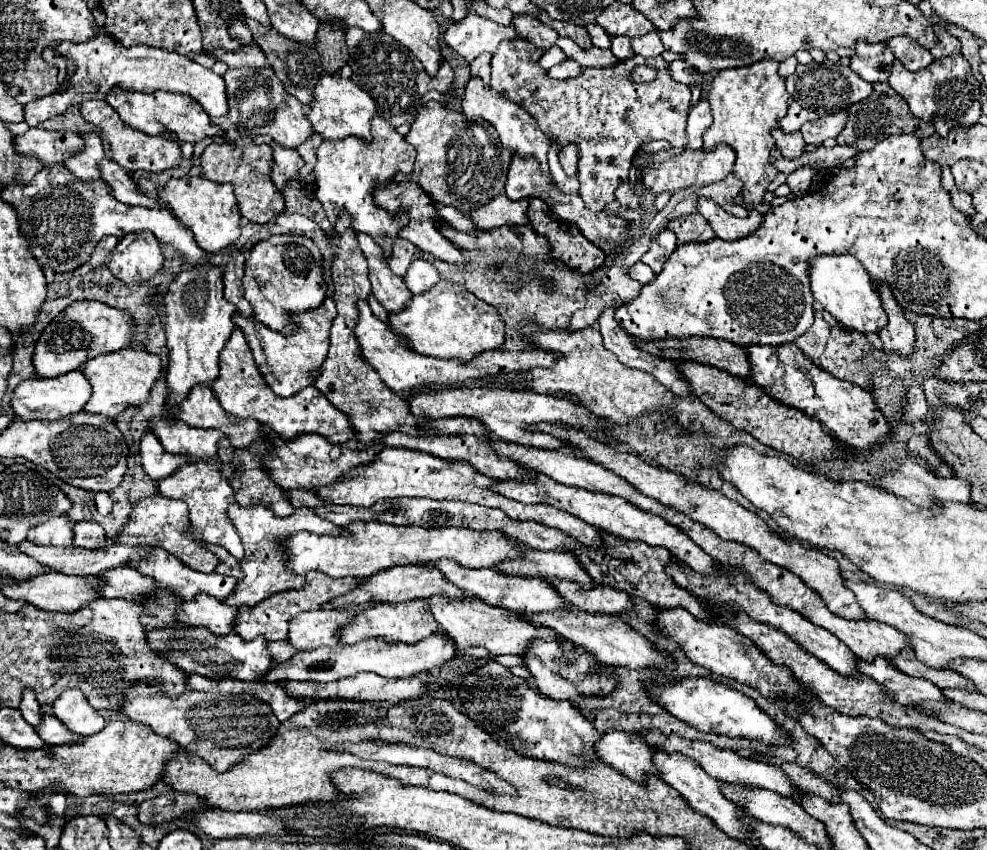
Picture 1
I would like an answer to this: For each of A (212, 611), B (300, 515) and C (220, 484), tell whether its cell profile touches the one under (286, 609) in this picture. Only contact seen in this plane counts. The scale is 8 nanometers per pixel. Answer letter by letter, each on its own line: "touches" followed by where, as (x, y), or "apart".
A: touches (235, 619)
B: touches (275, 592)
C: apart

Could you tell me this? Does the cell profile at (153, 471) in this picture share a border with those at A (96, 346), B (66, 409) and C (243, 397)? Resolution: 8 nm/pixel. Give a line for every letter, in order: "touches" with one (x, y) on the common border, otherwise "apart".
A: apart
B: apart
C: apart

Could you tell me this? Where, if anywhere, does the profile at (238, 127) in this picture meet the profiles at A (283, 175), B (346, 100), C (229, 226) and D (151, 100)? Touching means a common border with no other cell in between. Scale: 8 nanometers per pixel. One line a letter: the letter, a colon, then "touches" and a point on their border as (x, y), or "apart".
A: touches (284, 147)
B: touches (309, 120)
C: apart
D: touches (216, 126)

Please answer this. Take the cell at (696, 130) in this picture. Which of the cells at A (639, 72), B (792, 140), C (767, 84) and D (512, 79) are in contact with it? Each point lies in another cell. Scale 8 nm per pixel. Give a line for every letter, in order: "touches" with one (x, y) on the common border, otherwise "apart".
A: apart
B: apart
C: touches (710, 123)
D: touches (685, 128)

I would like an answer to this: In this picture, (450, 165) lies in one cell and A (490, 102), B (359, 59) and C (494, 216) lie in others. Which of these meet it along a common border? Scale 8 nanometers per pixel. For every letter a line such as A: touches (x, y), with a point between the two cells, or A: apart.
A: touches (492, 126)
B: touches (417, 114)
C: touches (485, 204)

